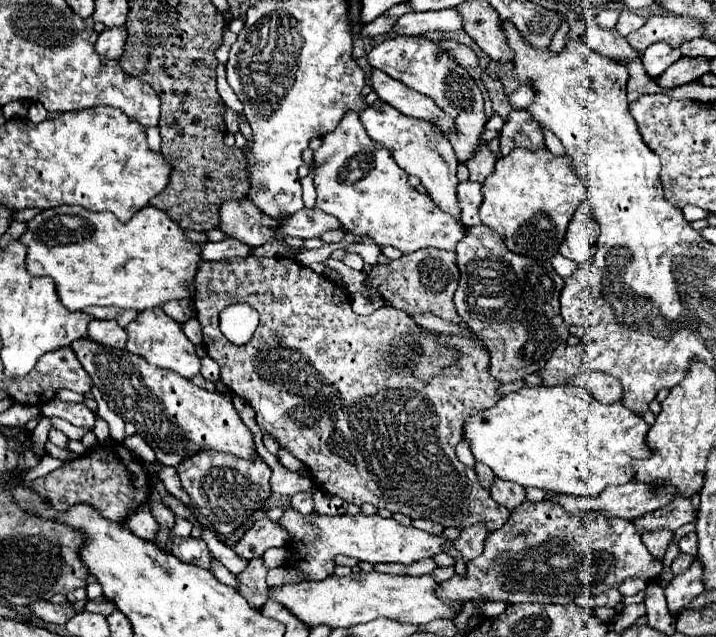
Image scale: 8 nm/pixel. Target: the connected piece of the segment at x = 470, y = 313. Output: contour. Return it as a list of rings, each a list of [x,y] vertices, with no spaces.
[[[471,226],[465,232],[465,238],[457,244],[455,252],[457,252],[457,268],[461,280],[453,302],[463,324],[469,326],[483,340],[483,344],[487,344],[487,350],[491,354],[489,372],[501,384],[507,384],[543,368],[551,352],[557,348],[557,344],[569,338],[567,324],[559,316],[559,294],[563,288],[563,278],[551,268],[551,262],[533,260],[509,252],[503,240],[487,226]]]

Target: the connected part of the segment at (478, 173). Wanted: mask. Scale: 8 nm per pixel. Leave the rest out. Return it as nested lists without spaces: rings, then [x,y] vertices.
[[[483,144],[483,148],[475,154],[475,158],[467,162],[469,180],[483,184],[483,180],[493,172],[493,166],[495,166],[495,156],[489,152],[487,144]]]

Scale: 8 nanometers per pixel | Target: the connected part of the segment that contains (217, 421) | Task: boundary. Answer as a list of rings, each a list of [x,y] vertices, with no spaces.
[[[87,338],[75,340],[71,348],[103,394],[107,406],[137,428],[137,434],[155,450],[157,462],[177,466],[187,456],[193,456],[193,452],[205,448],[257,460],[253,432],[237,414],[233,392],[207,392],[171,370],[151,366],[137,354],[105,348]]]

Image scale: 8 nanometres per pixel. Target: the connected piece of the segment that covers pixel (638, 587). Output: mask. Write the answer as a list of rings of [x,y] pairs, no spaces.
[[[629,578],[629,580],[625,580],[625,582],[619,586],[619,592],[621,592],[621,596],[633,596],[633,594],[639,594],[645,586],[647,586],[645,580]]]

